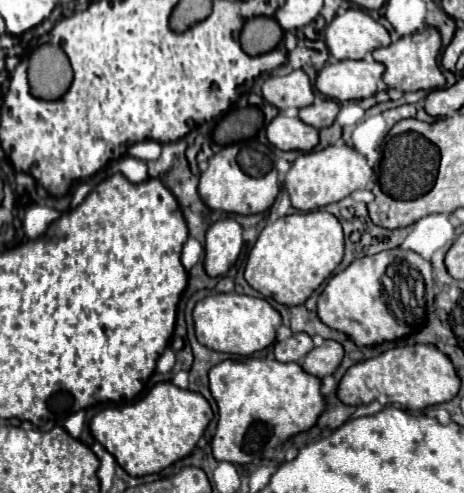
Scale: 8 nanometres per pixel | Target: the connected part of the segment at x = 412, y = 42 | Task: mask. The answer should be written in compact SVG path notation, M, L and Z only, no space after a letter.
M426 26L422 36L402 36L398 42L392 42L386 48L374 50L374 60L386 66L384 82L388 88L402 90L402 92L416 92L416 90L434 90L446 84L446 78L438 66L438 54L442 48L440 32L436 28Z

